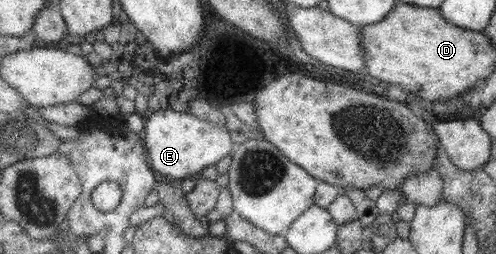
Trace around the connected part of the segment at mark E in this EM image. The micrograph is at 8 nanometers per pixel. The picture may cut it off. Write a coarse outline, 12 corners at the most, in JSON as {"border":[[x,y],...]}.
{"border":[[147,113],[159,178],[188,179],[230,155],[226,127],[188,113]]}

